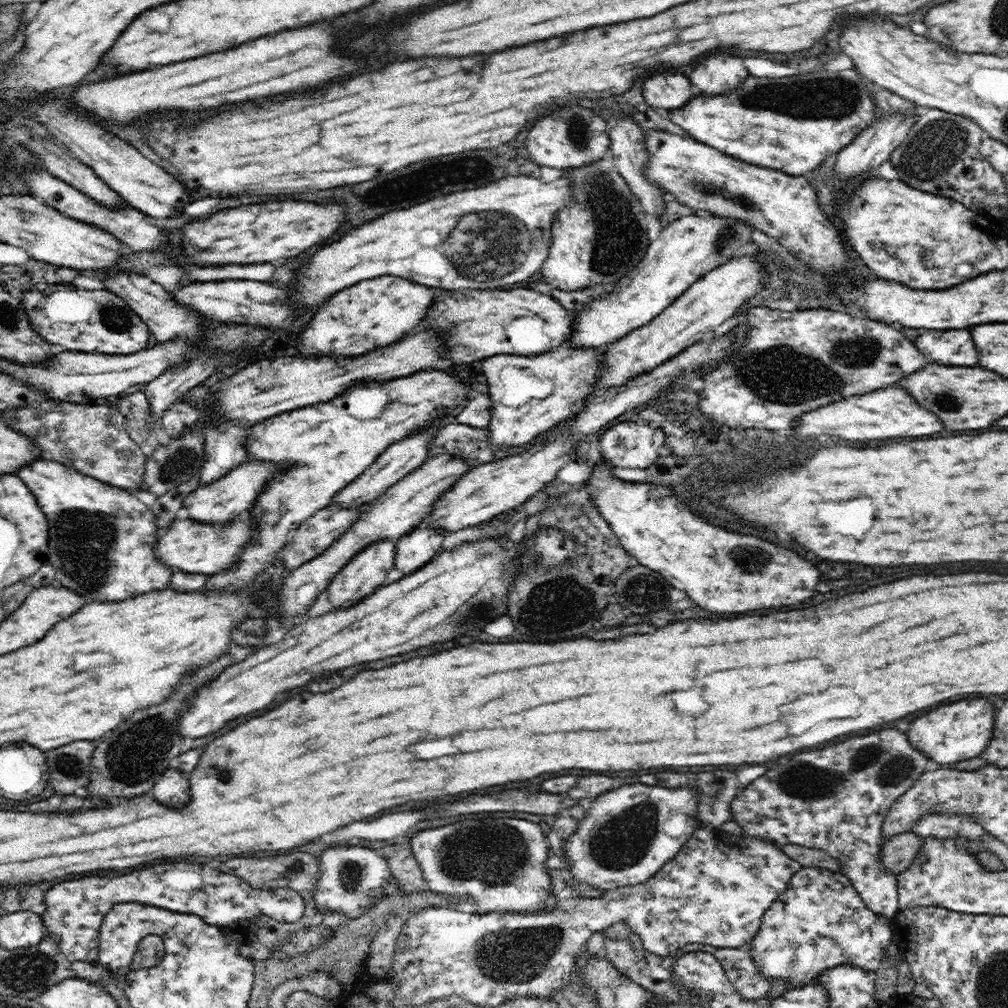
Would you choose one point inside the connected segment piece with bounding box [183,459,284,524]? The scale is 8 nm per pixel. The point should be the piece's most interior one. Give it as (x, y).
(221, 500)

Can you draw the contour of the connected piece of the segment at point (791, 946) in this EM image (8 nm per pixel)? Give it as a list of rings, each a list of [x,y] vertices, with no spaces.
[[[817,866],[802,867],[792,875],[788,888],[772,903],[763,914],[760,930],[750,942],[750,955],[754,965],[766,977],[784,979],[788,988],[803,987],[806,978],[817,978],[822,972],[838,965],[854,965],[867,971],[875,971],[888,945],[894,942],[891,919],[872,912],[862,900],[860,893],[854,889],[852,881],[842,870],[836,872]]]

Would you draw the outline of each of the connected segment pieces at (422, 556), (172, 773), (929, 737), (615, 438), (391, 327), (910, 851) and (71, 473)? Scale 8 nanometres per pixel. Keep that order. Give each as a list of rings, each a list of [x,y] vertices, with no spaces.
[[[429,525],[404,534],[397,542],[394,568],[405,574],[422,568],[436,556],[444,537],[440,530],[432,530]]]
[[[166,770],[162,778],[154,784],[154,796],[160,804],[172,806],[172,808],[182,808],[190,802],[190,788],[188,780],[182,776],[178,770]]]
[[[984,698],[960,700],[950,706],[940,706],[926,716],[920,716],[912,722],[908,730],[908,740],[912,747],[928,754],[932,760],[941,764],[952,764],[960,760],[970,760],[986,750],[994,728],[994,704]]]
[[[622,421],[601,433],[598,439],[602,461],[612,467],[647,469],[658,460],[658,448],[664,446],[666,433],[662,428],[642,422]]]
[[[380,276],[358,282],[348,290],[340,290],[318,308],[314,318],[304,328],[296,348],[304,356],[338,356],[354,358],[376,348],[384,348],[410,332],[428,312],[432,290],[416,282],[392,276]]]
[[[914,831],[891,836],[881,844],[880,858],[883,868],[899,875],[910,865],[914,865],[922,845],[923,838]]]
[[[34,460],[18,470],[18,476],[36,496],[42,512],[48,518],[50,526],[50,562],[56,568],[56,580],[72,592],[100,602],[116,602],[146,594],[150,590],[164,590],[170,582],[172,570],[168,570],[156,558],[157,543],[156,515],[151,507],[140,502],[138,493],[112,486],[97,478],[80,474],[78,470],[66,468],[54,460]]]

